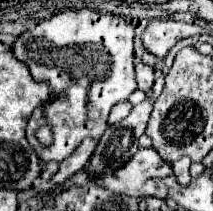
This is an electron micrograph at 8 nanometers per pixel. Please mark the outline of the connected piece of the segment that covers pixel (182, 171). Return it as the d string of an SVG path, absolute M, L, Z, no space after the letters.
M183 157L179 161L173 163L173 171L175 171L175 177L181 185L189 185L191 177L189 177L189 165L191 165L191 159L189 157Z

